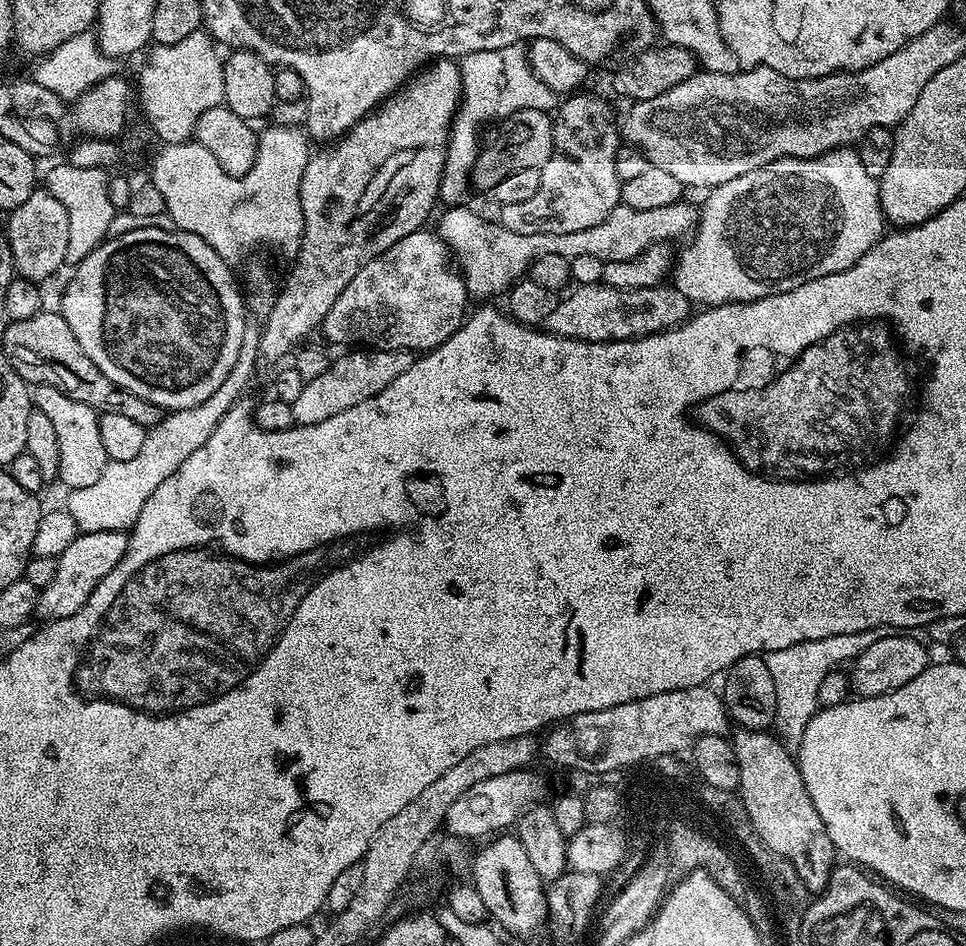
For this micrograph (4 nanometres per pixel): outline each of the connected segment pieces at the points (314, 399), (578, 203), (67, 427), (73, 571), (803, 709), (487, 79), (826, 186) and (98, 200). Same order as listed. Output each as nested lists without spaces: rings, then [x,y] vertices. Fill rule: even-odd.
[[[352,350],[349,356],[340,356],[331,361],[326,370],[326,374],[321,374],[319,378],[305,380],[302,386],[302,394],[294,398],[291,404],[292,413],[297,425],[317,424],[326,422],[326,418],[334,418],[334,414],[342,414],[342,410],[350,410],[350,406],[358,406],[358,402],[366,402],[366,398],[374,398],[402,370],[406,370],[412,365],[413,353],[407,350]]]
[[[572,94],[567,98],[559,101],[558,107],[554,112],[552,121],[552,153],[550,158],[540,169],[540,181],[538,182],[538,190],[534,190],[534,195],[531,198],[526,198],[526,202],[514,202],[513,204],[503,205],[499,209],[498,223],[506,230],[514,230],[514,234],[575,234],[577,230],[587,230],[589,226],[598,226],[598,222],[602,222],[602,218],[606,218],[606,214],[610,214],[610,210],[614,210],[614,206],[618,203],[629,204],[634,206],[634,210],[655,210],[661,206],[670,206],[677,204],[678,201],[685,195],[686,189],[682,182],[678,182],[678,178],[674,178],[667,170],[658,170],[657,168],[649,167],[639,178],[630,178],[629,180],[620,181],[618,174],[614,170],[614,162],[618,150],[622,147],[622,128],[618,123],[618,112],[611,108],[606,101],[600,96],[580,96],[581,94]]]
[[[35,385],[30,395],[35,411],[44,412],[46,418],[50,418],[58,437],[59,483],[64,483],[68,490],[92,485],[102,475],[102,470],[106,470],[109,461],[102,446],[102,434],[98,431],[100,416],[93,408],[86,406],[86,402],[78,402],[54,386]]]
[[[114,530],[80,532],[76,535],[74,542],[70,542],[70,546],[66,546],[66,550],[62,550],[62,554],[57,559],[54,582],[39,589],[35,615],[41,616],[41,621],[51,622],[70,618],[70,614],[78,614],[78,610],[86,606],[86,598],[94,594],[98,582],[102,582],[102,578],[106,578],[106,574],[110,574],[110,570],[114,570],[118,562],[122,562],[128,549],[128,537],[127,531]]]
[[[869,628],[858,634],[834,634],[832,638],[798,642],[794,646],[786,646],[786,650],[767,653],[764,661],[770,670],[770,675],[774,677],[774,694],[778,698],[775,735],[783,740],[785,745],[799,745],[810,718],[820,708],[818,685],[822,683],[822,678],[855,660],[862,654],[862,650],[866,650],[866,646],[874,646],[878,638],[890,638],[893,635],[891,628]]]
[[[520,44],[502,46],[502,50],[482,50],[466,54],[460,61],[460,107],[452,120],[452,130],[448,133],[448,150],[440,176],[440,196],[448,200],[456,176],[467,177],[471,173],[476,156],[482,147],[480,127],[491,120],[503,122],[513,116],[519,108],[542,108],[552,110],[557,107],[558,96],[532,73],[528,65],[528,53]]]
[[[852,146],[835,148],[832,152],[824,152],[821,156],[811,156],[810,158],[783,156],[766,166],[758,166],[758,170],[750,170],[750,174],[742,174],[730,182],[722,182],[722,186],[711,189],[705,196],[708,197],[705,198],[704,204],[699,205],[700,220],[696,223],[696,231],[683,245],[683,247],[685,246],[684,253],[681,256],[679,253],[674,264],[674,286],[693,305],[700,304],[696,306],[748,304],[752,300],[761,300],[767,296],[794,290],[805,284],[807,280],[822,278],[826,274],[845,272],[850,266],[854,266],[854,262],[858,262],[858,258],[862,258],[867,252],[873,251],[880,241],[880,237],[886,232],[886,221],[880,205],[880,186],[877,177],[866,172],[859,151]]]
[[[60,162],[57,168],[49,170],[46,191],[54,194],[58,202],[62,202],[62,207],[70,217],[70,242],[66,246],[65,265],[75,266],[82,263],[103,240],[108,239],[110,220],[117,213],[110,202],[108,182],[109,177],[103,168],[79,168]]]

